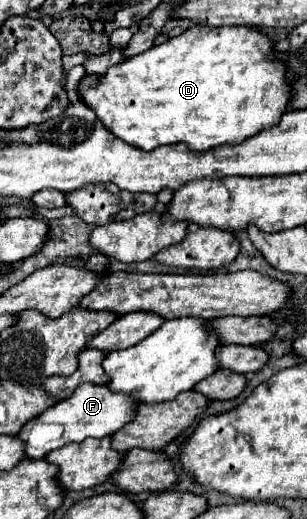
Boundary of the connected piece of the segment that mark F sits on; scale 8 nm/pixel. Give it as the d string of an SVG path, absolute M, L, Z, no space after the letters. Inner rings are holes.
M85 383L79 385L71 397L59 401L57 405L43 411L39 417L31 419L17 437L25 443L29 459L43 459L49 451L61 449L69 443L81 443L87 437L105 437L117 433L117 429L133 419L133 409L137 405L139 403L133 397L111 391L107 385Z

